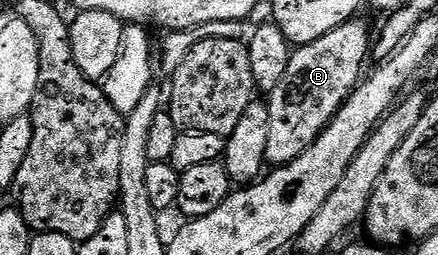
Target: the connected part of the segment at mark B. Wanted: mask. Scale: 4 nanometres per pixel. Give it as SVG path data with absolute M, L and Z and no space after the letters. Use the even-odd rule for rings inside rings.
M361 17L348 19L343 25L331 29L331 33L319 37L319 41L300 44L290 54L287 73L283 73L283 81L279 81L279 85L275 85L275 89L267 95L271 126L267 132L265 162L270 168L284 167L286 163L295 161L321 136L321 132L333 122L339 109L347 102L349 94L362 78L366 70L365 58L370 58L370 55L371 35L369 39L369 27Z

